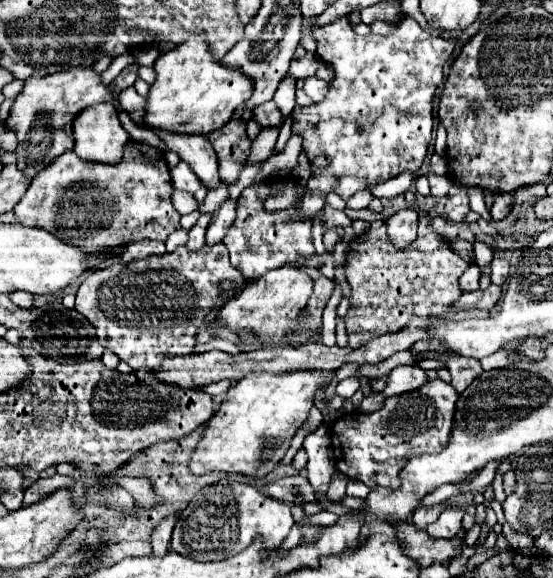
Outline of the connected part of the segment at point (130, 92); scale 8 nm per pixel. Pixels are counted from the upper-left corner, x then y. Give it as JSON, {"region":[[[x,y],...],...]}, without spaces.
{"region":[[[130,86],[128,90],[124,90],[120,94],[120,104],[124,106],[124,110],[130,114],[130,118],[138,124],[138,126],[144,126],[144,106],[146,106],[146,98],[138,96],[138,92]]]}

